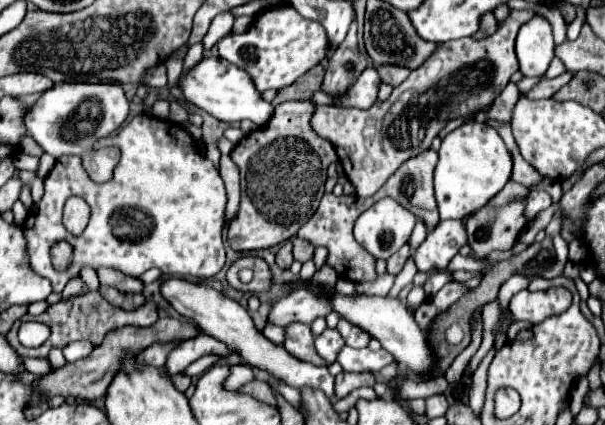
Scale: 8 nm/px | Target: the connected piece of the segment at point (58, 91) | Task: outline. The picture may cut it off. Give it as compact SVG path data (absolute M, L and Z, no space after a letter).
M57 83L29 107L25 127L35 143L57 159L63 153L87 153L97 139L111 135L127 115L129 101L119 83Z

